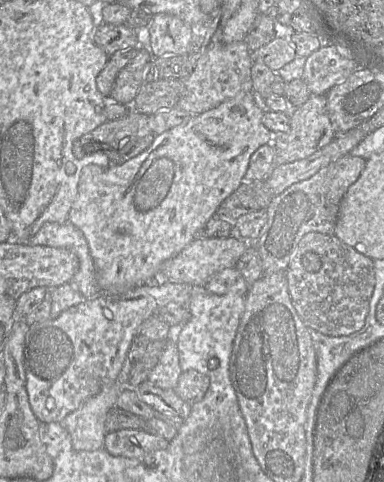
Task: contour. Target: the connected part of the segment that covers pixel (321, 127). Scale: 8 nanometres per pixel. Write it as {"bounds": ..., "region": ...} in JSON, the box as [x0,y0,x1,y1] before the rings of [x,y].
{"bounds":[272,95,336,165],"region":[[[311,95],[303,105],[292,109],[289,115],[290,130],[274,133],[272,144],[275,148],[275,165],[307,158],[334,140],[336,131],[329,118],[326,105],[326,95]]]}

